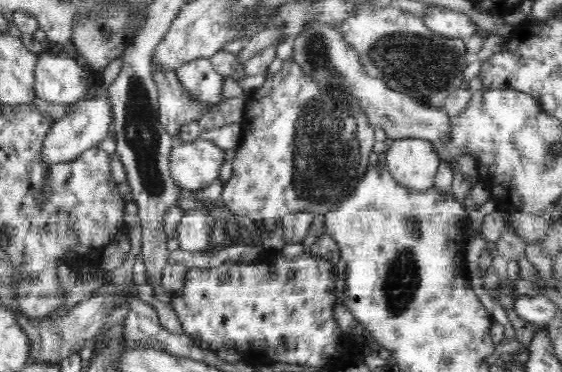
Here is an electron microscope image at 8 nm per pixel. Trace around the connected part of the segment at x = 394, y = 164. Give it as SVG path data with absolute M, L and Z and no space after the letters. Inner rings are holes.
M397 139L386 150L386 166L394 180L416 192L433 187L440 162L438 150L425 139Z

